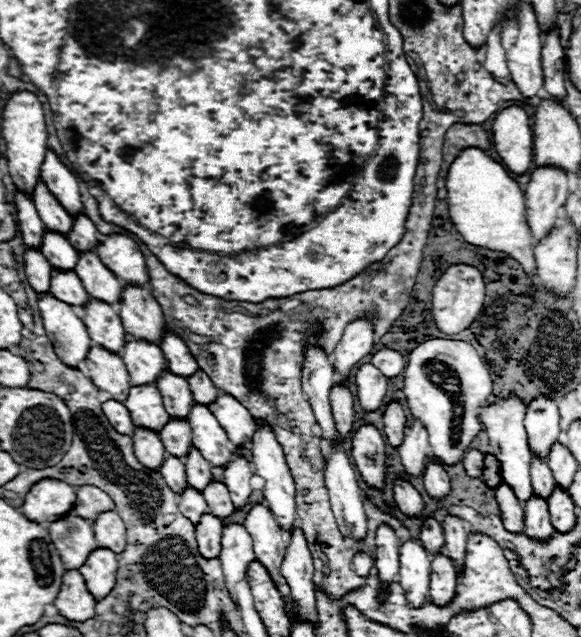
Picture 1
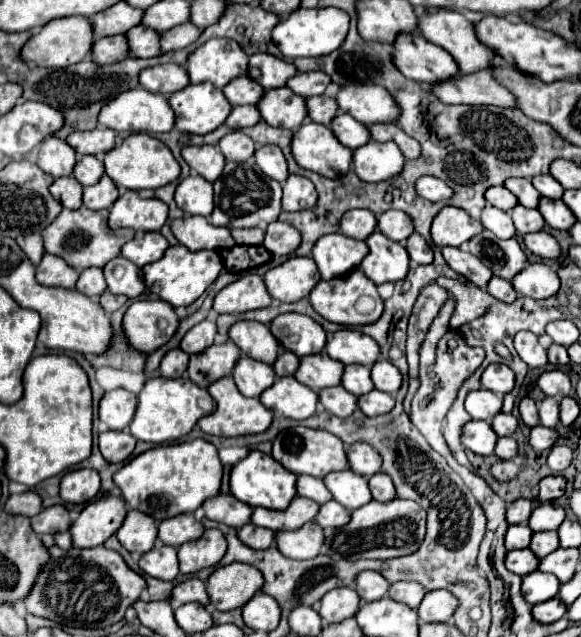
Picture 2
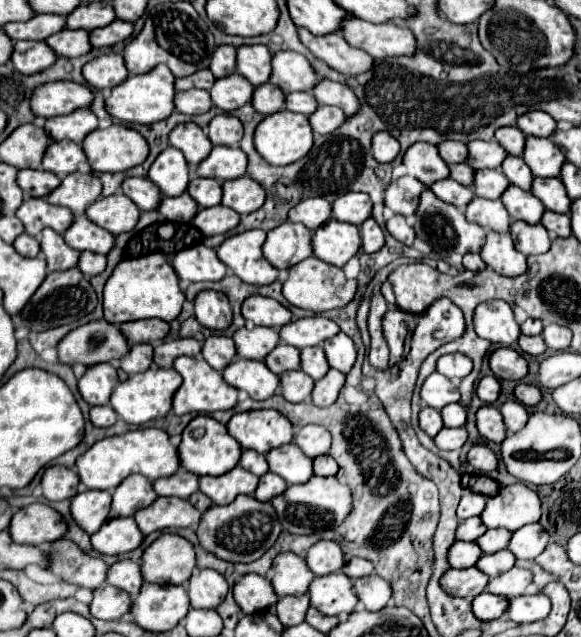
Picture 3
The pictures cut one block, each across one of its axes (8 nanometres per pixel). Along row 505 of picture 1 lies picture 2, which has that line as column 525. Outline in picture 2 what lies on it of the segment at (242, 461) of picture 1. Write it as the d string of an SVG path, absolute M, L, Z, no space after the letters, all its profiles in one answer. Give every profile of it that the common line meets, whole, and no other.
M544 230L524 234L524 244L530 252L534 252L536 256L542 256L542 258L558 258L558 254L560 254L558 242Z

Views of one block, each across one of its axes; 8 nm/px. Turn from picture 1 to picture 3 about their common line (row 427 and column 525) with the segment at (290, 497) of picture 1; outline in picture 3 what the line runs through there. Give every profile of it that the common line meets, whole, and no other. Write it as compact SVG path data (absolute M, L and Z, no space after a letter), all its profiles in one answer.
M488 232L480 248L480 256L486 266L502 276L520 276L526 272L526 256L514 248L510 234Z

